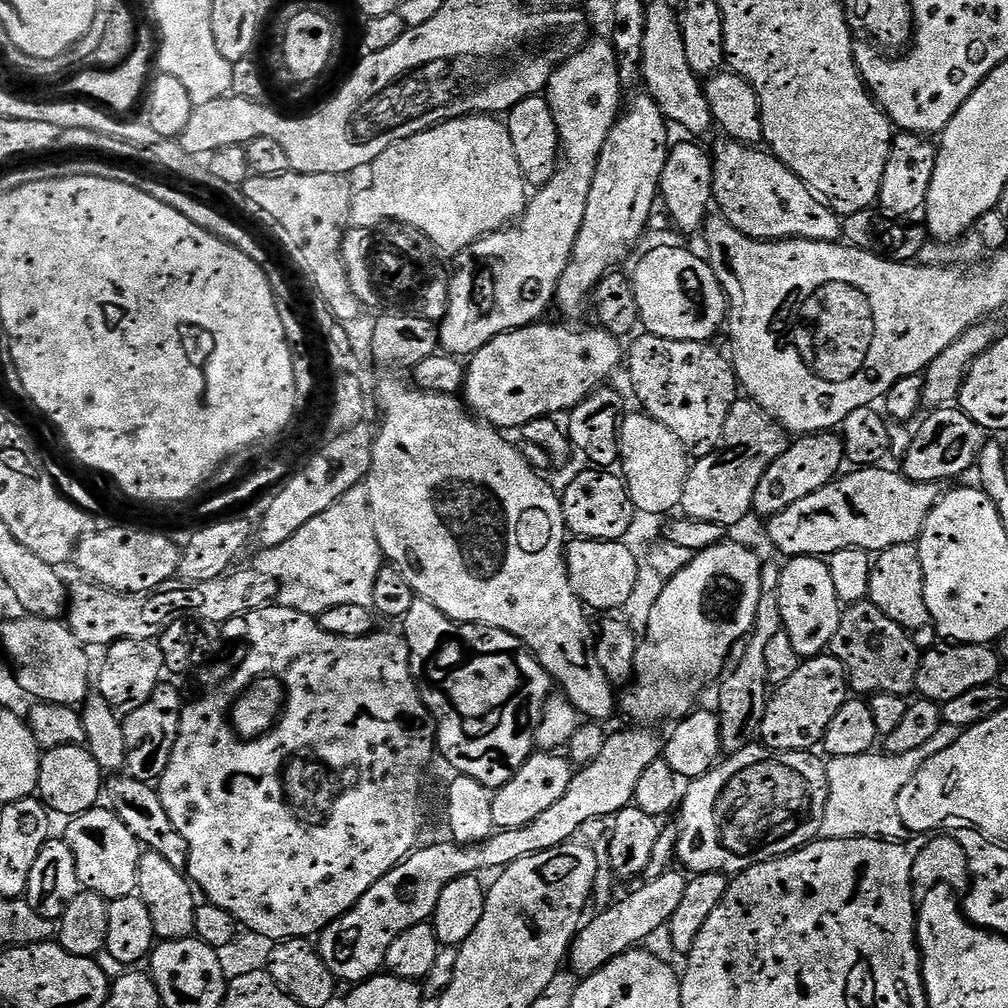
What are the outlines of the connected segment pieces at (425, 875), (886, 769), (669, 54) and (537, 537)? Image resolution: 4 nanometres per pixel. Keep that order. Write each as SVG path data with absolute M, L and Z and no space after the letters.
M628 726L625 732L616 732L596 752L596 757L577 771L570 786L550 810L545 810L526 826L502 828L493 831L481 844L459 845L432 844L429 848L417 847L411 856L401 864L395 864L386 875L348 912L332 920L318 933L318 951L326 966L335 974L337 981L359 982L375 976L385 967L386 950L398 934L410 930L410 926L431 921L432 913L438 906L442 890L454 878L475 876L483 873L483 868L503 870L509 868L518 858L550 850L577 835L580 824L591 820L611 818L634 801L634 786L650 762L661 759L662 740L652 733L648 726Z
M941 723L938 734L927 739L918 750L910 754L869 754L850 758L832 758L827 761L828 797L826 810L822 814L820 836L826 840L854 840L857 838L875 838L904 842L909 839L908 827L898 818L898 794L902 786L914 778L924 761L936 752L946 750L960 737L962 729Z
M648 4L646 34L642 38L642 62L640 63L642 88L646 95L662 110L665 120L685 128L689 137L700 138L714 128L710 102L704 97L701 77L690 70L686 58L686 46L682 43L682 30L677 9L668 4Z
M384 380L380 384L380 408L384 417L380 420L372 441L372 465L366 477L366 499L370 506L370 518L374 522L374 534L380 543L383 559L393 568L397 568L413 593L419 599L428 600L442 614L460 624L485 624L491 628L501 628L514 634L523 642L525 648L536 657L536 661L545 668L557 685L560 684L563 695L576 708L581 717L588 720L608 720L618 712L618 692L615 692L613 681L598 666L595 655L590 651L590 632L588 636L588 620L586 609L568 581L568 561L566 559L566 529L564 527L564 511L560 505L560 496L544 481L545 477L528 464L523 451L515 448L507 440L501 429L494 428L477 418L466 407L463 399L447 396L438 392L425 392L415 386L403 384L400 380Z

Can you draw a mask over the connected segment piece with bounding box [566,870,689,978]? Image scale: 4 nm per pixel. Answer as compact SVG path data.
M669 870L660 877L645 879L645 884L634 889L625 900L617 899L609 903L603 909L605 912L598 913L589 924L587 921L577 931L568 949L566 960L569 965L572 963L571 971L580 978L592 976L598 969L605 968L614 958L643 945L640 943L647 936L654 935L659 928L661 931L674 914L674 910L678 910L682 894L686 894L689 877L683 871L680 872Z

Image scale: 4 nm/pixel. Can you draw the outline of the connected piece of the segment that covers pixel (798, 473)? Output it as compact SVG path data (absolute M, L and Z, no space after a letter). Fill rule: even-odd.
M835 431L813 432L799 437L797 442L789 443L782 455L762 474L758 488L752 498L752 512L767 518L781 512L786 506L798 502L798 498L806 498L806 494L814 494L822 486L835 480L841 471L840 463L845 463L844 441Z

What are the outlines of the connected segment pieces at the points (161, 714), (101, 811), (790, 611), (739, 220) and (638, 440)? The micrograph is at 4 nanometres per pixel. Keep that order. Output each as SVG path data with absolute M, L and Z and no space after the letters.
M162 682L156 687L154 694L150 694L147 702L123 717L126 738L124 768L127 775L145 782L159 781L160 775L166 770L166 762L170 762L170 754L174 750L174 742L180 729L180 713L184 706L185 701L180 700L179 690L168 682Z
M97 806L67 821L66 839L70 854L74 854L74 866L78 866L78 882L85 892L98 894L109 902L133 895L138 889L138 862L142 845L134 834L118 818L111 807Z
M818 556L791 557L780 569L778 602L782 631L790 638L790 646L794 646L796 653L801 658L827 653L842 611L838 594L834 594L834 581L830 579L827 563Z
M725 139L724 144L711 153L712 158L712 198L719 215L729 220L743 236L752 240L817 240L836 242L842 236L842 220L812 189L784 165L777 156L756 146L740 144L736 140Z
M635 410L636 412L632 412L623 417L620 421L620 459L618 461L619 471L622 473L622 479L625 484L628 486L628 496L632 500L632 507L635 509L637 513L645 512L648 516L664 516L667 517L669 514L667 512L677 511L680 508L680 499L682 498L682 494L684 493L684 483L686 482L686 478L688 477L688 469L690 467L690 459L688 460L689 453L686 451L683 442L676 437L670 430L666 430L666 426L662 426L662 422L658 422L654 417L645 414L643 411Z

